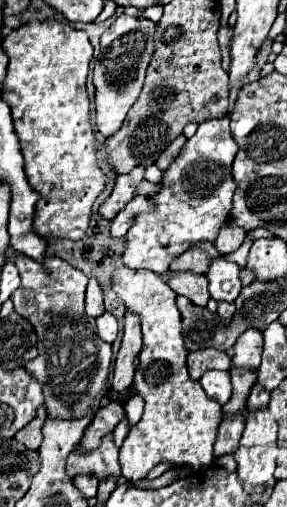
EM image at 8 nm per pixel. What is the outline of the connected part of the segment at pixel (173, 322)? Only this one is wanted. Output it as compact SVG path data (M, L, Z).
M120 267L114 271L112 287L126 309L140 317L144 347L134 373L134 391L144 399L142 419L130 427L120 447L120 467L128 481L144 479L158 463L208 467L214 461L212 445L222 419L220 403L210 399L202 385L188 377L186 347L182 337L182 313L176 307L176 293L160 275L146 269Z

